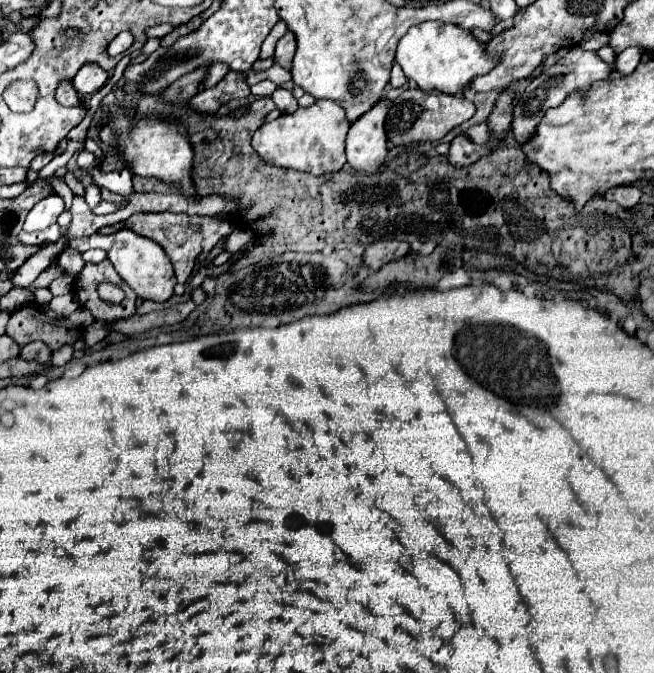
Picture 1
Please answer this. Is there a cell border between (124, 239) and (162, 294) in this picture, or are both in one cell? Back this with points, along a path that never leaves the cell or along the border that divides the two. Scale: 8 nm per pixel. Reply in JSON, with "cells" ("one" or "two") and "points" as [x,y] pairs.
{"cells":"one","points":[[129,258],[135,279]]}

